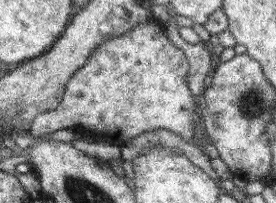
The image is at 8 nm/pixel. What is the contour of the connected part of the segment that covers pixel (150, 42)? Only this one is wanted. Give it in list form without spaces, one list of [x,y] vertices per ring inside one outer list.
[[[147,22],[140,23],[136,25],[134,29],[130,29],[128,33],[123,35],[118,35],[118,37],[112,37],[103,43],[100,43],[98,47],[94,50],[94,53],[88,58],[88,62],[83,67],[80,67],[78,71],[70,78],[68,85],[66,86],[65,93],[61,97],[58,106],[51,112],[45,112],[39,114],[31,121],[31,127],[27,133],[33,137],[37,138],[39,136],[45,136],[54,131],[59,131],[59,129],[71,129],[71,127],[83,127],[85,131],[89,133],[105,132],[110,133],[116,144],[124,143],[132,137],[137,137],[142,133],[150,133],[155,130],[165,130],[174,133],[179,139],[187,141],[187,143],[193,144],[193,139],[195,139],[195,107],[193,107],[193,95],[189,91],[186,77],[188,72],[188,65],[185,54],[175,47],[167,36],[162,32],[162,26],[160,23]]]

